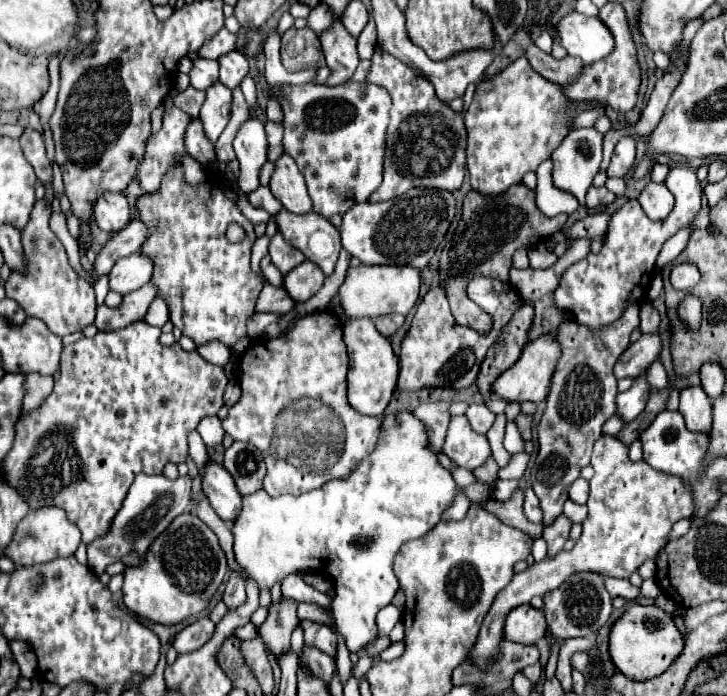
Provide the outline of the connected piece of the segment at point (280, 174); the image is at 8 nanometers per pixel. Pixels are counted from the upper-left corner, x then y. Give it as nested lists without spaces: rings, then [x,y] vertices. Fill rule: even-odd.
[[[285,152],[275,162],[275,170],[269,180],[269,190],[289,212],[307,214],[313,210],[311,198],[305,188],[305,178],[301,176],[295,160]]]

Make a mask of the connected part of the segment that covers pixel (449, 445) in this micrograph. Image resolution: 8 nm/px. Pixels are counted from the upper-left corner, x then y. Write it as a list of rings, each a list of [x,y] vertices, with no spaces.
[[[457,416],[449,424],[443,454],[447,454],[457,466],[475,470],[489,458],[491,448],[485,434],[477,434],[465,416]]]

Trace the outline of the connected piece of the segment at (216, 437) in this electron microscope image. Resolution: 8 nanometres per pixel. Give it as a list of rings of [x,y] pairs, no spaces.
[[[207,416],[207,418],[203,418],[203,420],[199,422],[197,432],[201,434],[201,438],[203,438],[203,442],[205,442],[207,448],[219,446],[219,444],[223,442],[223,436],[225,436],[225,432],[223,432],[223,428],[221,428],[221,420],[219,420],[217,416]]]

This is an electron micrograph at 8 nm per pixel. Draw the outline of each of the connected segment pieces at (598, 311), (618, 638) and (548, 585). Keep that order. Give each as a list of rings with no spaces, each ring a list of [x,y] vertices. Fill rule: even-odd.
[[[671,166],[665,180],[675,199],[673,214],[665,222],[653,222],[645,216],[637,200],[627,202],[617,209],[609,222],[605,244],[597,254],[589,254],[583,260],[569,266],[559,286],[553,292],[553,304],[573,316],[577,324],[589,330],[601,330],[621,318],[629,304],[641,304],[647,300],[647,290],[653,278],[655,260],[663,244],[683,226],[687,226],[701,208],[701,184],[691,168]]]
[[[655,604],[631,606],[629,612],[613,624],[609,634],[609,654],[613,664],[621,670],[621,674],[627,672],[625,676],[633,680],[661,676],[673,664],[673,660],[677,660],[683,646],[685,640],[673,622],[673,616]]]
[[[601,436],[593,448],[591,466],[595,470],[589,492],[589,514],[583,522],[583,534],[575,542],[573,550],[559,552],[555,558],[545,558],[539,564],[515,574],[513,580],[497,594],[487,612],[475,648],[469,660],[477,660],[477,666],[485,670],[493,664],[503,640],[505,614],[515,606],[529,602],[533,596],[545,596],[559,588],[571,574],[591,570],[601,576],[631,576],[631,574],[609,574],[609,572],[631,572],[637,570],[647,558],[653,558],[665,544],[671,526],[681,518],[693,516],[693,494],[685,480],[653,470],[649,464],[631,462],[629,448],[613,436]]]

